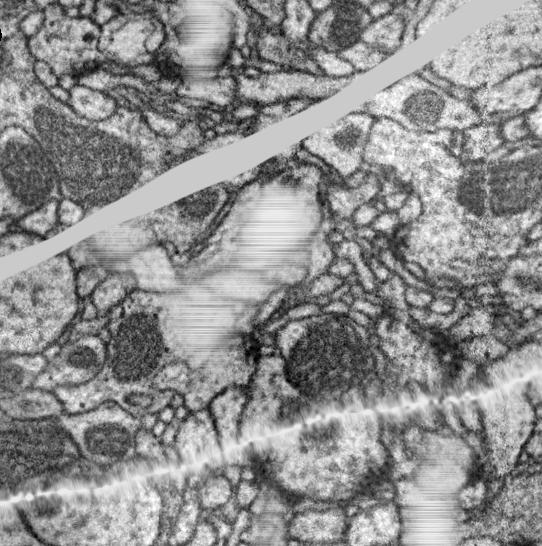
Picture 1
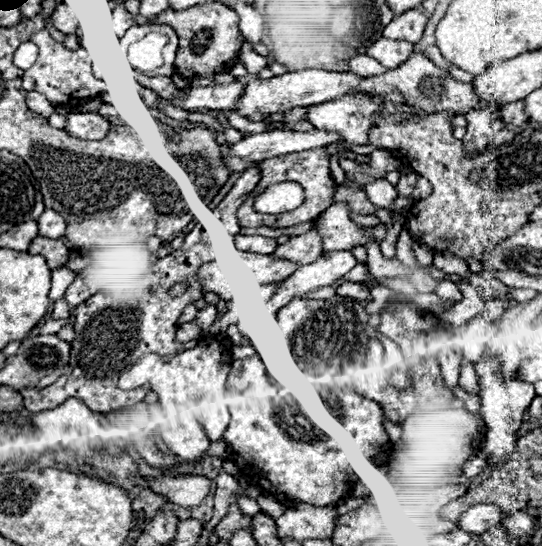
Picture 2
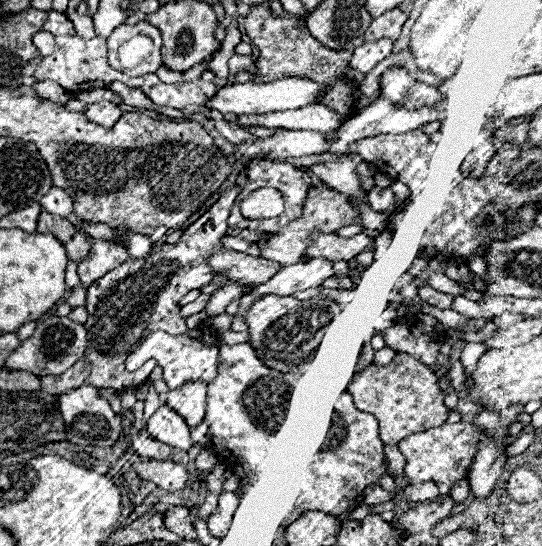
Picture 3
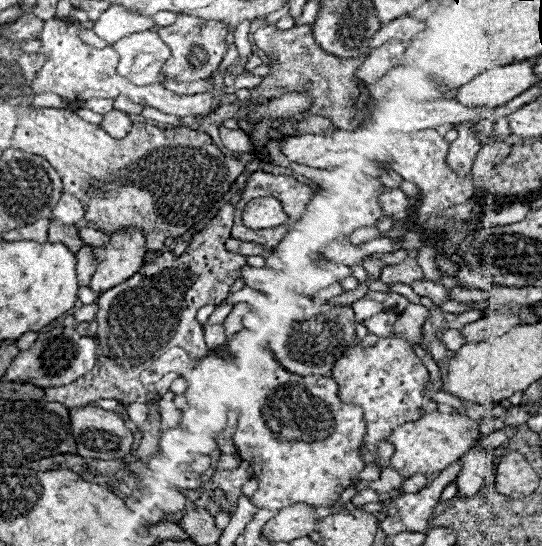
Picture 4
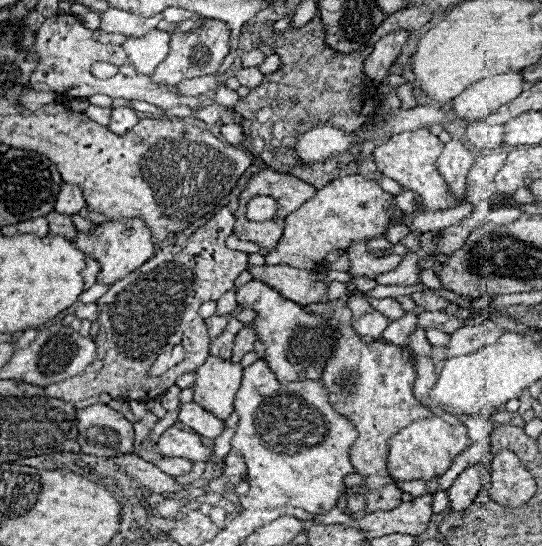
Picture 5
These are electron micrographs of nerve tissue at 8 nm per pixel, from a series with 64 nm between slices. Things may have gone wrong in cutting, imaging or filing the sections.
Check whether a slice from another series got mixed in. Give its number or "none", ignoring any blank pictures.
none

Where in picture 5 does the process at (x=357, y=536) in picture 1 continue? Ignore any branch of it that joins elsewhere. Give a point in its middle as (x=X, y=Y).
(x=339, y=545)

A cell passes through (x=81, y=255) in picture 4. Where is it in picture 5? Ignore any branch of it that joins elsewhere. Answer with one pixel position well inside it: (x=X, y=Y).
(x=93, y=268)

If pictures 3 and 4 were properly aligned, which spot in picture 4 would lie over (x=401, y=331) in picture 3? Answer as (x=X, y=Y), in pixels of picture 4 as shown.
(x=389, y=320)

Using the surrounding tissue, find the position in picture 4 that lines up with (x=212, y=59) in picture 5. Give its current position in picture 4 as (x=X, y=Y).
(x=209, y=64)

